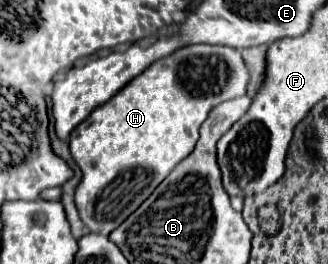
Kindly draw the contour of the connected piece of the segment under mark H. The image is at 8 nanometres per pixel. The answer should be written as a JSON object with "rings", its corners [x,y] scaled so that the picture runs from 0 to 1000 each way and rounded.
{"rings":[[[591,167],[591,174],[549,182],[549,189],[537,189],[524,212],[470,235],[470,242],[463,242],[457,258],[445,258],[427,288],[415,288],[402,311],[390,311],[335,386],[323,386],[317,402],[293,409],[293,417],[287,417],[250,470],[238,470],[238,477],[220,492],[220,508],[213,508],[213,576],[220,576],[232,621],[244,629],[250,659],[256,659],[244,705],[232,712],[232,788],[238,788],[238,803],[244,803],[250,841],[256,841],[280,879],[317,886],[317,894],[329,894],[348,864],[360,864],[360,856],[366,856],[366,848],[372,848],[372,841],[378,841],[378,833],[384,833],[384,826],[476,720],[476,705],[530,644],[530,629],[537,629],[543,614],[555,614],[555,606],[591,568],[591,553],[598,553],[598,538],[604,538],[604,485],[610,485],[616,462],[628,455],[634,424],[640,424],[652,402],[677,394],[677,386],[689,386],[689,379],[744,364],[744,356],[750,356],[750,333],[756,333],[756,265],[750,265],[744,220],[738,220],[738,205],[732,205],[726,189],[689,182],[689,174]]]}

